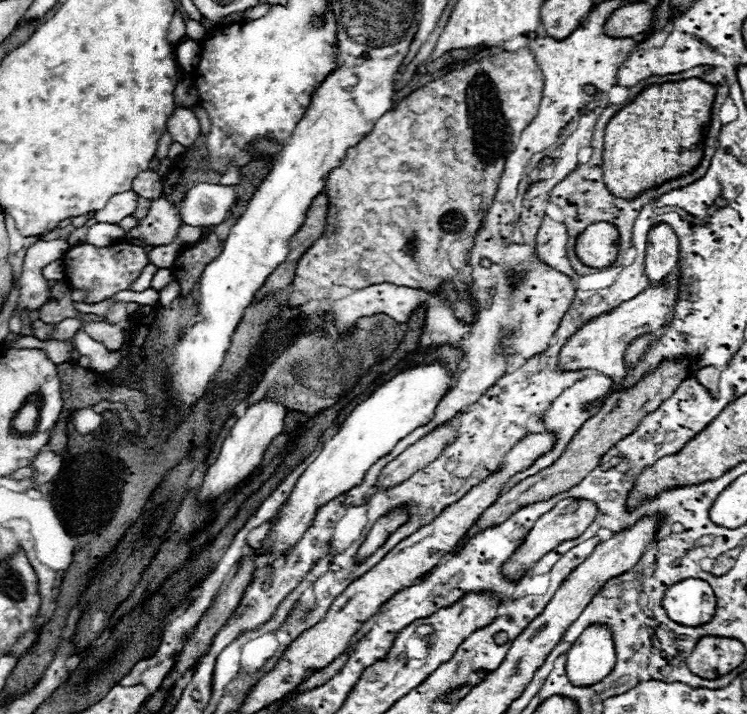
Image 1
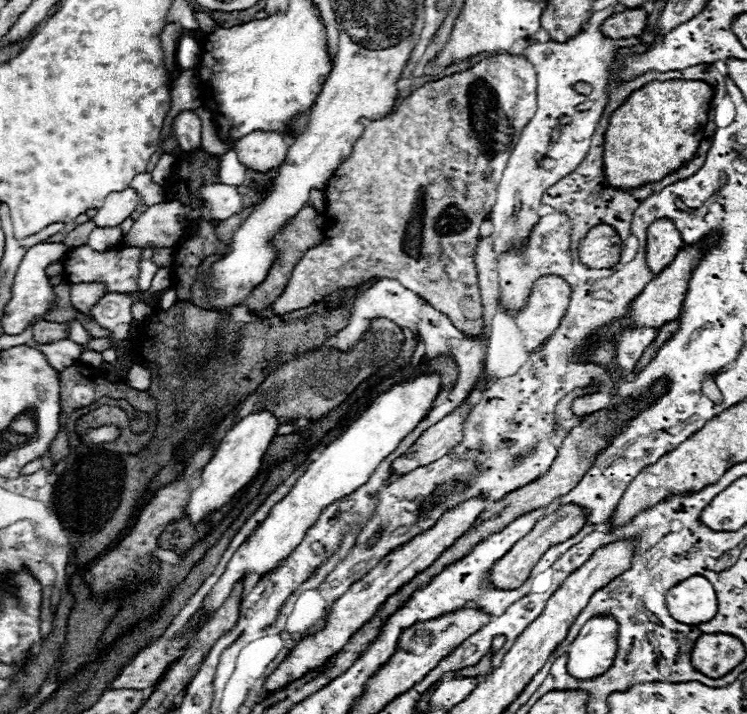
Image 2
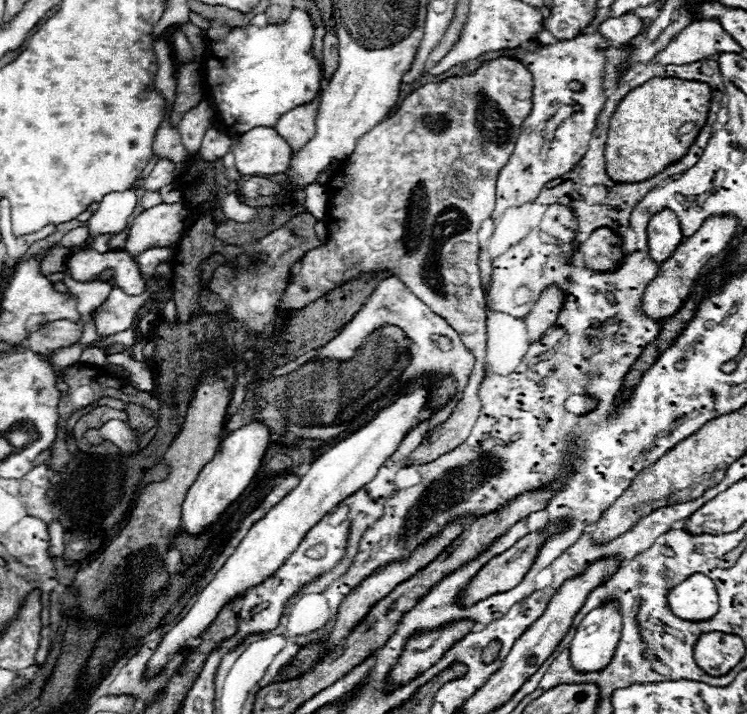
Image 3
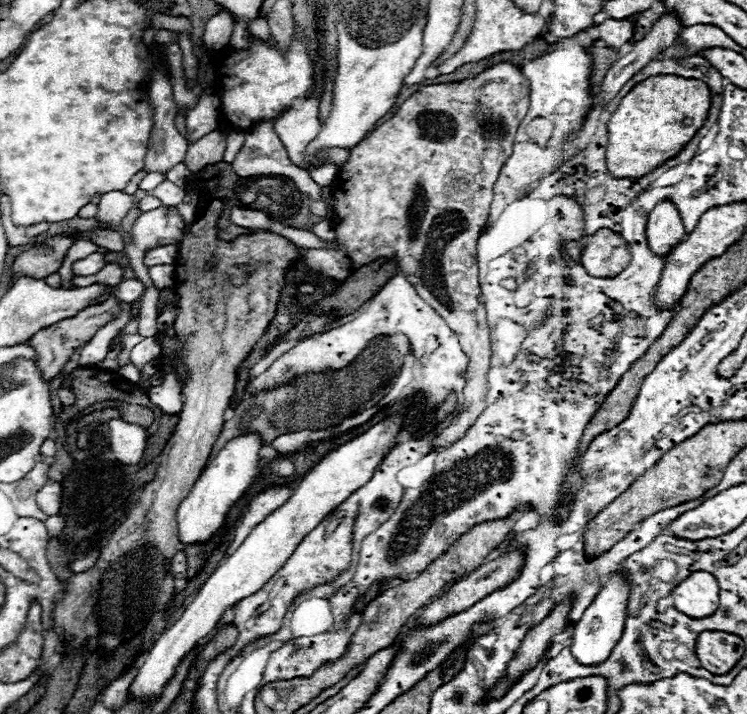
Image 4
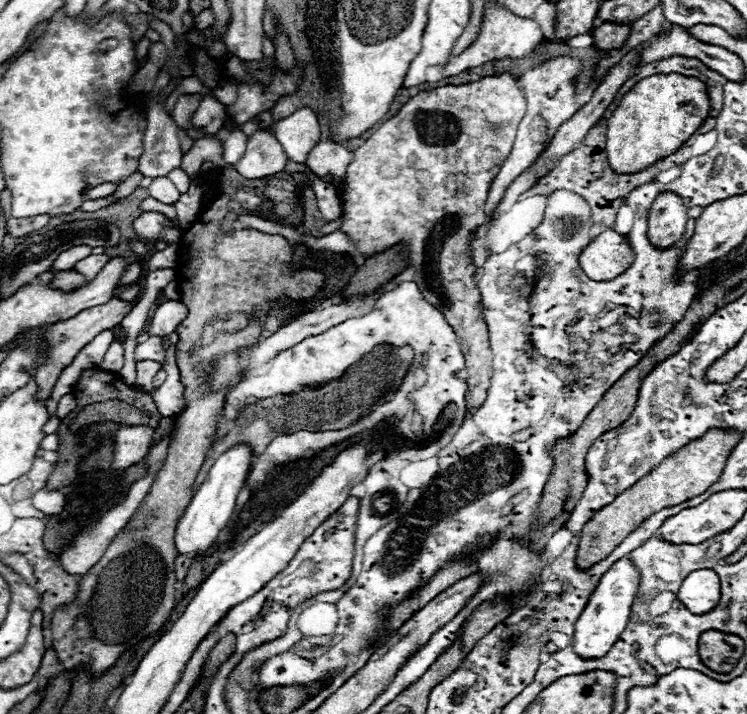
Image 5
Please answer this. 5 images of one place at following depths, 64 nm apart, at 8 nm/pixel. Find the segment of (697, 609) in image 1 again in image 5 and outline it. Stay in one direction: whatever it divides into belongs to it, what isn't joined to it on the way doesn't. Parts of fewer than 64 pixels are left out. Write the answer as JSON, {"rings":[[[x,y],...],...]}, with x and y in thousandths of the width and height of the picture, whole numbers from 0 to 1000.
{"rings":[[[929,798],[918,807],[905,829],[905,838],[932,863],[945,860],[961,849],[964,812],[953,798]]]}

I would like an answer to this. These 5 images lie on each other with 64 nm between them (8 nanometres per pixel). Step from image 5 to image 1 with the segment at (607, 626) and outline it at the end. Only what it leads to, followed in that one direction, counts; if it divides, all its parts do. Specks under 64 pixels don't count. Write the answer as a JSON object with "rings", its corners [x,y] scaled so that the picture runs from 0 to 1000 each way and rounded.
{"rings":[[[790,877],[760,910],[758,947],[768,961],[793,961],[811,950],[825,930],[825,910],[811,877]]]}

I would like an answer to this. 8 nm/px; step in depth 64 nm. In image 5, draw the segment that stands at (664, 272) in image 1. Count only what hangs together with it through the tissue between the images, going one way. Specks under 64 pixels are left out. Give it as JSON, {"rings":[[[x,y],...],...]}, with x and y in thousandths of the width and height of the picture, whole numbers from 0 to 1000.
{"rings":[[[897,269],[884,272],[867,300],[867,336],[884,350],[900,347],[913,336],[918,308],[921,303],[913,280]]]}

